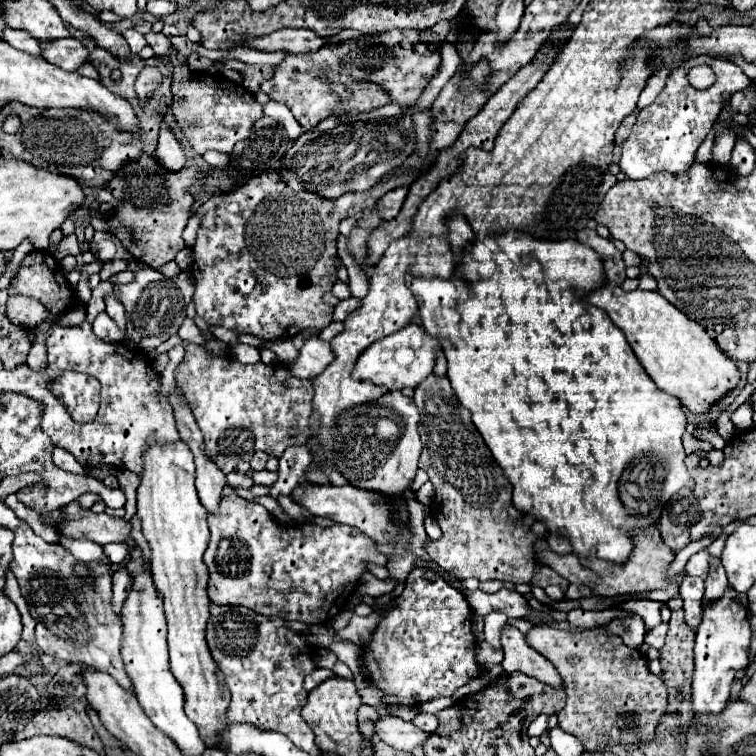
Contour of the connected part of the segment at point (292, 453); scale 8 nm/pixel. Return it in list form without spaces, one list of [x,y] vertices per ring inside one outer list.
[[[288,447],[280,457],[278,481],[270,487],[270,497],[278,499],[280,495],[290,495],[292,489],[300,483],[304,469],[310,465],[310,453],[304,447]]]

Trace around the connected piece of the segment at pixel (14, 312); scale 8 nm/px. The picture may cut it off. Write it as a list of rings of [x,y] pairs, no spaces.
[[[14,295],[8,299],[8,317],[16,323],[26,325],[32,333],[40,321],[44,321],[44,319],[56,321],[58,319],[58,317],[52,317],[36,299],[20,297],[20,295]]]

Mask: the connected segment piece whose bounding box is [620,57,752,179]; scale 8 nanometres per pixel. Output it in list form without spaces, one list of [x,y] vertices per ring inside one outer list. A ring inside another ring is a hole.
[[[696,57],[692,61],[686,61],[676,69],[676,73],[670,73],[666,79],[664,89],[656,97],[656,101],[648,107],[644,107],[638,113],[636,125],[632,127],[632,133],[622,143],[622,157],[620,157],[620,169],[628,179],[646,179],[654,173],[684,173],[694,163],[694,153],[706,139],[708,131],[712,129],[718,113],[724,107],[724,99],[744,91],[750,87],[748,75],[730,61],[720,61],[714,57]],[[696,65],[708,65],[716,73],[716,83],[706,89],[698,91],[688,83],[688,71]]]

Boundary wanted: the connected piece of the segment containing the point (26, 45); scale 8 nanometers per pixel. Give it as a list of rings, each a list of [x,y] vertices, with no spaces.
[[[8,27],[8,29],[4,29],[4,41],[10,43],[12,47],[20,49],[20,51],[26,51],[26,53],[34,55],[34,57],[42,55],[40,43],[34,37],[30,37],[28,33],[24,33],[24,31],[16,31],[16,29]]]

